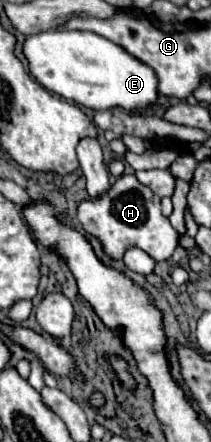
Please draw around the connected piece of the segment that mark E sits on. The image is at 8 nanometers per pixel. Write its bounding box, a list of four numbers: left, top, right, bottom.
[22,30,158,112]

